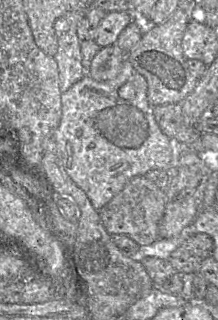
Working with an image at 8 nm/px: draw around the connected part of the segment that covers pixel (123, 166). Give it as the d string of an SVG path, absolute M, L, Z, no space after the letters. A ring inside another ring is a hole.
M95 40L81 42L82 65L86 70L84 77L61 94L62 114L54 139L61 153L61 160L68 175L87 194L95 209L100 210L135 176L145 175L152 169L174 170L178 166L177 144L160 129L154 107L147 97L148 84L126 58L118 75L108 81L98 82L87 74L94 56L101 50ZM131 82L136 95L131 99L120 96L120 88Z

